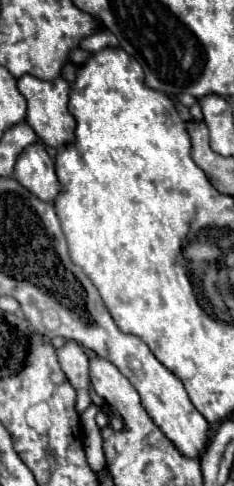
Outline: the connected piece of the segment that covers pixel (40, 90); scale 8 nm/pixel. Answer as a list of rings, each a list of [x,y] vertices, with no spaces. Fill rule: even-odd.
[[[23,75],[17,79],[17,87],[19,87],[21,95],[27,99],[27,117],[25,119],[31,125],[31,129],[35,131],[35,135],[39,137],[39,141],[43,145],[57,147],[57,149],[71,143],[73,133],[75,133],[75,117],[67,109],[69,89],[71,89],[69,83],[63,77],[57,77],[53,81],[43,81],[33,75]]]

